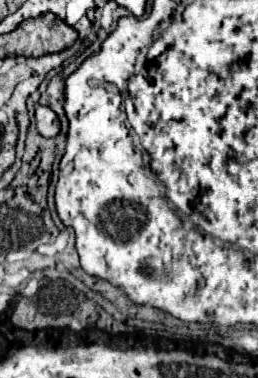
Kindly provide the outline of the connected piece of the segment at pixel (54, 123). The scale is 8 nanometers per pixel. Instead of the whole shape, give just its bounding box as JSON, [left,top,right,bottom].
[36,106,60,138]

